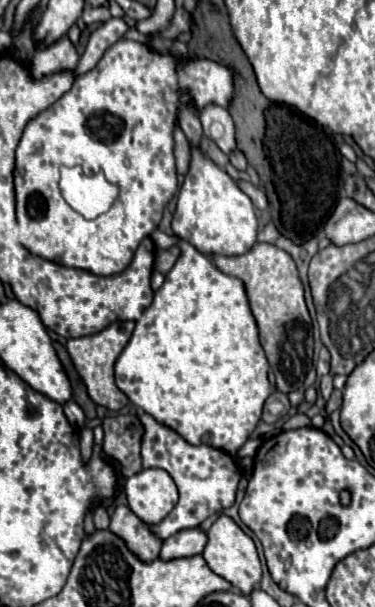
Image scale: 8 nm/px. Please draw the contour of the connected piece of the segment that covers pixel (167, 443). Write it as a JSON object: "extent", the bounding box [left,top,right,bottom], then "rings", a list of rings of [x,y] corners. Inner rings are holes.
{"extent":[140,414,240,540],"rings":[[[142,414],[140,420],[146,428],[142,438],[144,468],[164,468],[176,480],[176,486],[180,492],[180,500],[174,506],[174,510],[162,522],[148,524],[150,532],[154,532],[160,540],[166,540],[168,536],[180,530],[200,526],[208,516],[234,504],[236,488],[240,480],[240,468],[230,454],[210,446],[192,446],[178,432],[156,422],[148,414]]]}

